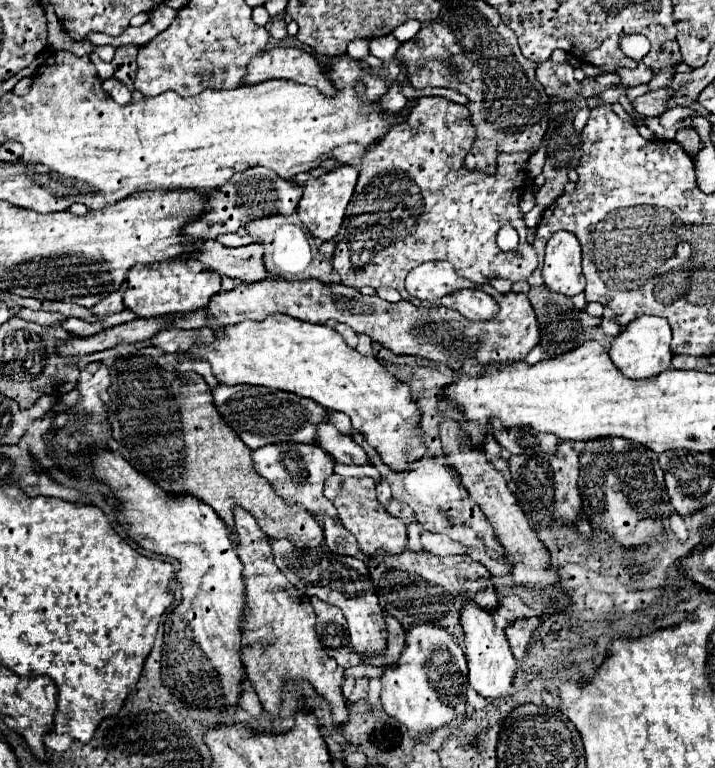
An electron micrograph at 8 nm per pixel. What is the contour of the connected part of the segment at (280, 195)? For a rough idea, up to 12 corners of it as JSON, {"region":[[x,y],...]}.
{"region":[[269,168],[235,174],[209,192],[207,212],[185,228],[197,240],[289,216],[301,186]]}

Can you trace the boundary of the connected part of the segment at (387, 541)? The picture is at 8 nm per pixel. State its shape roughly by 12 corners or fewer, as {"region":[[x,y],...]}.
{"region":[[369,476],[325,480],[325,496],[369,558],[401,554],[405,524]]}

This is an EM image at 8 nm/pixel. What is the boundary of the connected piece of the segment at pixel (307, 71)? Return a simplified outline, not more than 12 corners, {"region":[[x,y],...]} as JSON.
{"region":[[271,48],[249,62],[245,84],[285,78],[335,92],[299,48]]}

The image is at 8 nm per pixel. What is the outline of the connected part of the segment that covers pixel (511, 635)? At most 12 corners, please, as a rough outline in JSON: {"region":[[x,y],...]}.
{"region":[[521,618],[505,628],[517,662],[523,662],[539,618]]}

